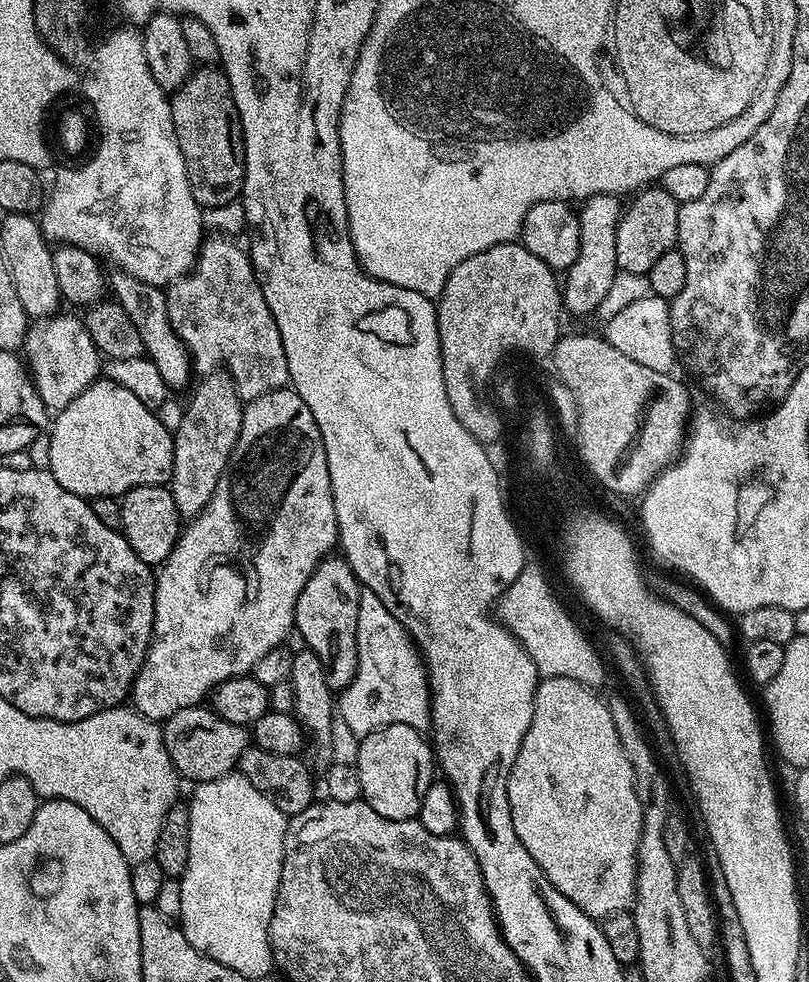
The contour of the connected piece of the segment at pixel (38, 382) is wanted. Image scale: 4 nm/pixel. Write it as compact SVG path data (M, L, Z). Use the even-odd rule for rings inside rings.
M57 314L37 319L24 335L22 356L32 383L36 385L36 392L42 398L44 407L49 410L70 406L70 402L74 402L74 398L78 398L78 394L82 394L82 390L89 388L101 375L100 351L94 346L79 315Z

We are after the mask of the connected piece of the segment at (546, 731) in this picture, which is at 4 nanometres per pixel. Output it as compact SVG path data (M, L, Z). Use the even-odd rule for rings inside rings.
M549 676L537 683L534 718L508 772L508 801L514 834L518 834L518 842L526 846L530 858L538 862L542 874L580 912L607 918L631 909L636 899L636 861L644 808L638 802L630 758L626 758L626 750L618 742L614 718L610 718L607 703L596 695L585 684L561 676Z

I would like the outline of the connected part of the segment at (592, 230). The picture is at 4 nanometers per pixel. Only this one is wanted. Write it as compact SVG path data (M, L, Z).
M589 196L579 205L580 245L574 266L562 276L562 308L576 316L592 316L610 290L618 271L616 267L616 227L620 221L622 204L616 196Z

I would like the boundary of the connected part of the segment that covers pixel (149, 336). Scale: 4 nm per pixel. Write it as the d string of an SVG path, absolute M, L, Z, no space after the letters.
M119 270L113 273L113 276L112 273L110 276L111 295L116 303L122 306L122 310L130 314L130 322L134 322L142 338L144 356L152 360L154 366L158 366L158 374L162 374L162 382L166 382L170 390L184 388L188 383L191 385L192 376L194 377L192 357L189 356L188 348L182 342L182 338L178 338L168 317L165 289L150 282L142 282L142 278L134 278L134 274L126 274Z

